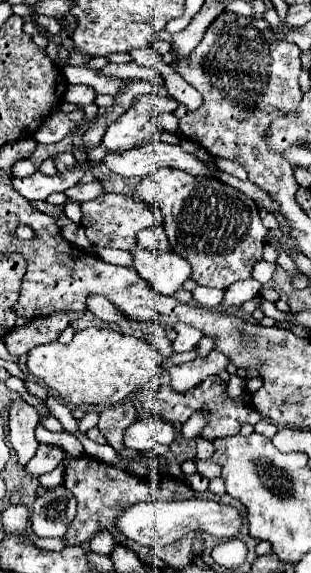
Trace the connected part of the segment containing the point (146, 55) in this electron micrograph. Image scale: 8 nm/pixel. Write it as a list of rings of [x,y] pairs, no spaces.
[[[142,47],[142,49],[134,49],[130,51],[130,57],[136,65],[142,65],[142,67],[152,67],[156,69],[158,73],[162,73],[166,69],[166,63],[160,59],[160,55],[152,49],[152,47]]]

